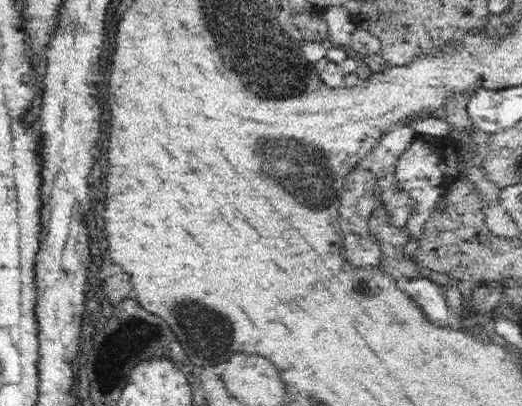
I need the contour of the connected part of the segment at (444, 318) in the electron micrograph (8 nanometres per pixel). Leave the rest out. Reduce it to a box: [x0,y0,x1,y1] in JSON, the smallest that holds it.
[406,277,452,325]

